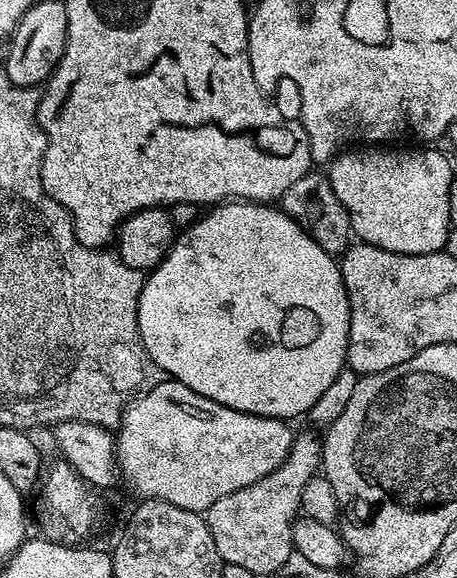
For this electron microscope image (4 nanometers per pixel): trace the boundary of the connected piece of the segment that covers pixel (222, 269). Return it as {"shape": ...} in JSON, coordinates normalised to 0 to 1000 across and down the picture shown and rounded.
{"shape":[[[510,346],[466,355],[453,367],[440,369],[435,381],[379,417],[368,441],[317,479],[302,519],[298,559],[306,569],[306,593],[319,602],[328,623],[337,623],[337,630],[346,630],[374,659],[407,664],[407,671],[433,678],[433,685],[451,685],[451,692],[468,692],[495,706],[584,723],[641,727],[654,716],[687,708],[700,687],[733,664],[744,638],[755,638],[761,616],[766,533],[742,452],[696,429],[681,408],[604,353]]]}

